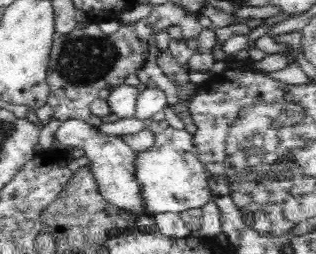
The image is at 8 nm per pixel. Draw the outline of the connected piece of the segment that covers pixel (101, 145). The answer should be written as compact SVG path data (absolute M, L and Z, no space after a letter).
M66 119L54 132L54 141L60 145L73 147L86 152L91 166L91 175L99 187L99 194L109 204L120 207L124 213L143 213L140 190L134 173L135 151L126 144L122 136L107 136L99 131L99 128L90 126L86 119Z

